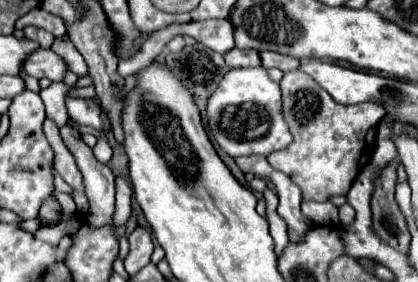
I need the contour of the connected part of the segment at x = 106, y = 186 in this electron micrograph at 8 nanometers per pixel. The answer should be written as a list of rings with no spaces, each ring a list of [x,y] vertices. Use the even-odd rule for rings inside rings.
[[[64,124],[60,128],[60,134],[64,144],[76,158],[76,164],[84,176],[84,188],[90,202],[86,220],[92,222],[92,226],[112,224],[114,194],[116,194],[112,170],[94,158],[92,148],[82,140],[82,134],[74,126]]]

